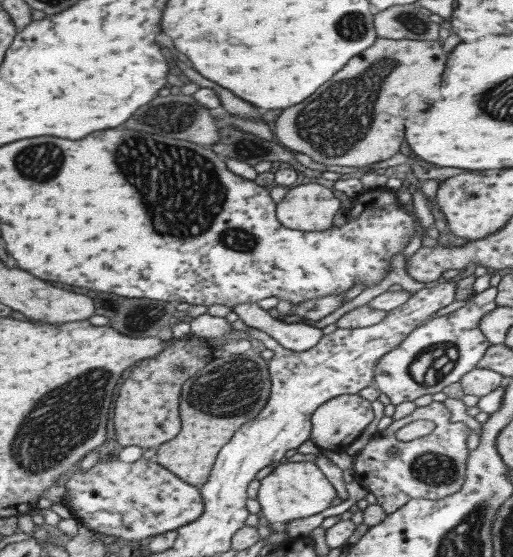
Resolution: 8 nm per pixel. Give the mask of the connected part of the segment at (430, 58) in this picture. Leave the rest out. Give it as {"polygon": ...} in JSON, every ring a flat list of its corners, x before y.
{"polygon":[[375,38,371,46,350,58,339,74,327,80,315,94,281,111,274,122,275,139,292,152,305,154,313,162,329,166,359,168,389,159,397,153,403,142,403,118,427,110,427,106,439,98,439,82,447,55,441,43,441,40]]}

